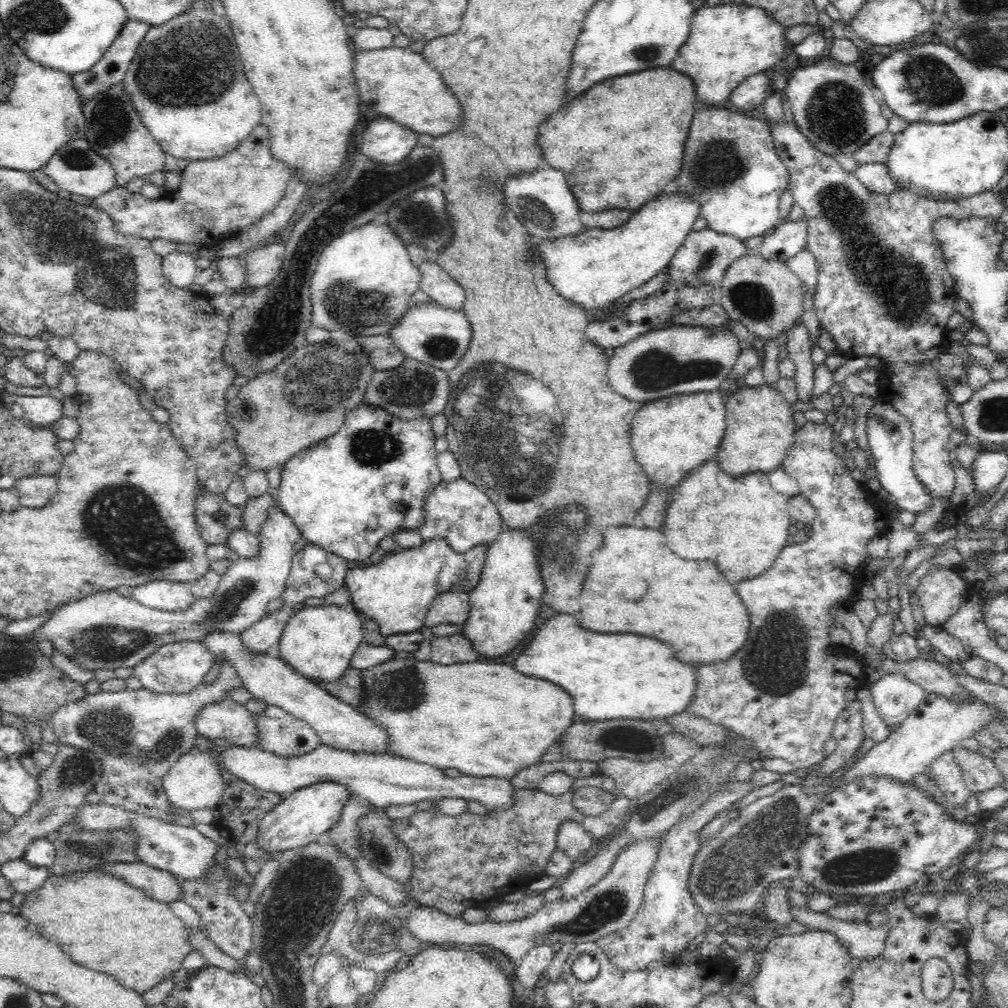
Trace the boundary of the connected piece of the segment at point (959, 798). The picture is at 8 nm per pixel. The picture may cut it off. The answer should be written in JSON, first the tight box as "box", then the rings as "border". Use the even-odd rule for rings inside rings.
{"box":[930,750,969,808],"border":[[[952,750],[942,753],[932,761],[930,766],[934,781],[946,803],[962,808],[969,798],[967,783],[964,781],[961,769],[956,763]]]}

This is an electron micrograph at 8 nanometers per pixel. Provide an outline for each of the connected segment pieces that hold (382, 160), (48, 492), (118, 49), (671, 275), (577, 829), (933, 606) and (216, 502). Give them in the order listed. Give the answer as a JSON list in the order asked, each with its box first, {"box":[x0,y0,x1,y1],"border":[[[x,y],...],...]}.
[{"box":[358,116,418,165],"border":[[[378,116],[364,130],[361,149],[358,152],[382,165],[391,165],[402,162],[416,145],[418,145],[416,132],[400,126],[397,122],[390,120],[390,117]]]},{"box":[14,475,56,508],"border":[[[31,475],[16,479],[14,484],[20,495],[21,506],[26,508],[42,508],[56,494],[56,476]]]},{"box":[70,18,149,104],"border":[[[128,18],[110,48],[106,49],[104,56],[90,70],[70,75],[82,104],[96,92],[104,92],[124,78],[148,28],[149,24]]]},{"box":[666,227,748,286],"border":[[[706,227],[698,231],[690,231],[682,246],[678,247],[674,258],[670,260],[667,270],[666,283],[686,283],[687,286],[718,286],[728,266],[734,260],[748,253],[743,240],[720,234]]]},{"box":[557,821,593,861],"border":[[[565,821],[557,835],[557,848],[562,849],[571,861],[583,861],[593,845],[593,839],[577,823]]]},{"box":[915,565,972,627],"border":[[[932,565],[926,577],[922,578],[916,587],[915,593],[919,596],[926,624],[939,627],[959,611],[960,605],[972,594],[972,591],[956,567],[948,569],[943,568],[943,566]]]},{"box":[195,485,244,545],"border":[[[204,485],[195,492],[195,521],[208,545],[226,545],[234,530],[244,529],[244,507],[230,505],[224,495],[210,493]]]}]

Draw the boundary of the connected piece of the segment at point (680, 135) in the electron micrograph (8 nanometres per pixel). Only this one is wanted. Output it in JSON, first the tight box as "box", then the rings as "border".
{"box":[538,68,696,212],"border":[[[654,68],[638,74],[610,78],[590,88],[586,94],[570,100],[546,122],[542,122],[538,130],[538,144],[548,164],[566,174],[568,186],[574,192],[580,210],[600,212],[617,208],[635,212],[647,202],[658,198],[664,186],[678,176],[688,126],[694,114],[694,100],[696,90],[690,78],[670,68]]]}

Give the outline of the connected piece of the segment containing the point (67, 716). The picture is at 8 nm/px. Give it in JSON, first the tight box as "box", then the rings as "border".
{"box":[50,662,242,823],"border":[[[221,662],[214,682],[200,683],[190,692],[156,694],[144,688],[126,688],[120,692],[87,694],[58,707],[50,726],[59,745],[95,752],[99,758],[102,780],[96,784],[95,791],[101,803],[170,823],[177,815],[163,789],[163,779],[174,763],[192,748],[197,734],[196,714],[202,706],[220,702],[230,690],[242,687],[234,665]]]}

